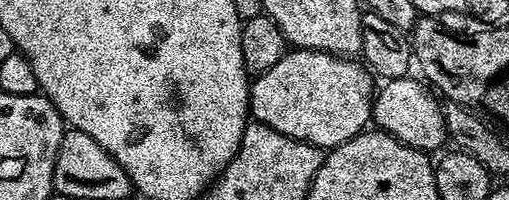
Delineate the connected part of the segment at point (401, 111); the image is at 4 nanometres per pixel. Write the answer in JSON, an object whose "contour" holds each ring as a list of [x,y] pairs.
{"contour":[[[414,76],[392,78],[381,83],[380,89],[374,95],[373,125],[417,150],[441,151],[443,149],[441,146],[447,145],[448,142],[443,103],[437,102],[439,99],[435,91],[425,81],[415,78]]]}

